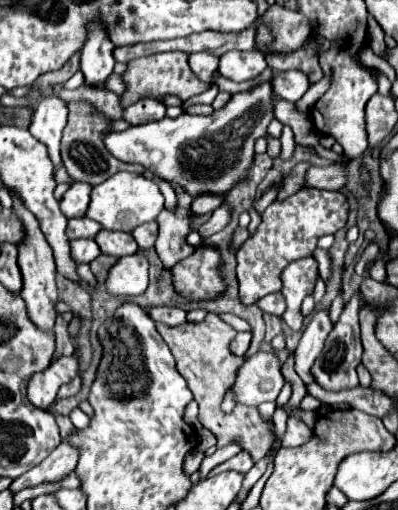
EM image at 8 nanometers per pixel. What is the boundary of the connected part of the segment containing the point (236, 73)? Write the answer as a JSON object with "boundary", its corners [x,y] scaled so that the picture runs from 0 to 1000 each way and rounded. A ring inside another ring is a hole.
{"boundary":[[[583,98],[553,110],[553,145],[563,153],[578,153],[588,161],[608,161],[623,153],[648,149],[663,133],[668,133],[668,118],[663,106],[653,102],[603,102],[603,98]]]}

